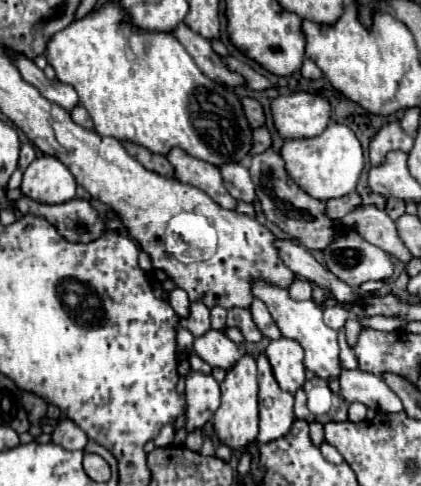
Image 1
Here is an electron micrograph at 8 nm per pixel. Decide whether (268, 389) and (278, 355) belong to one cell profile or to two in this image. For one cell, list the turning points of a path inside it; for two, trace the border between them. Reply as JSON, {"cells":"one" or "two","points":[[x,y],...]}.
{"cells":"two","points":[[264,352],[271,364],[273,375],[279,387],[294,394]]}

